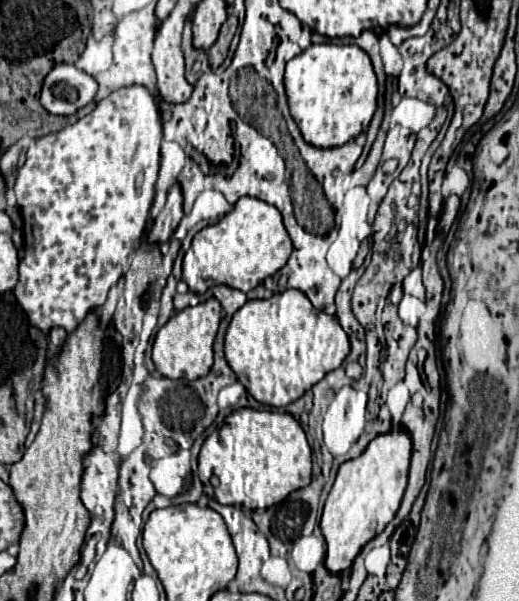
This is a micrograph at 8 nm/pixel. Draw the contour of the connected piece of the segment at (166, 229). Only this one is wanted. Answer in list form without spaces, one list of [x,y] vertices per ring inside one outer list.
[[[177,182],[167,192],[167,202],[159,216],[153,220],[153,226],[149,230],[149,242],[167,242],[171,234],[175,232],[177,224],[183,218],[183,198],[181,198],[181,186]]]

